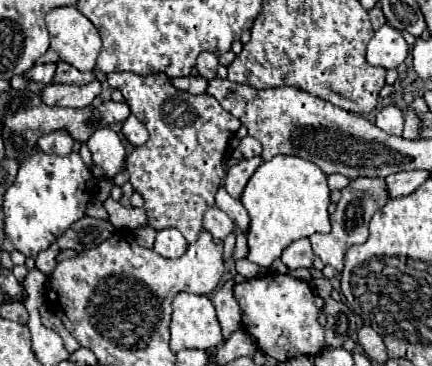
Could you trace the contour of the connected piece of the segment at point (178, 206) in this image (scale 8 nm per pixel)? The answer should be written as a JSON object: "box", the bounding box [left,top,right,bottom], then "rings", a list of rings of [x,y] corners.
{"box":[107,73,241,243],"rings":[[[109,73],[107,81],[111,87],[119,89],[131,109],[131,113],[147,127],[149,141],[141,147],[135,147],[127,159],[127,171],[129,171],[129,183],[133,189],[145,199],[143,209],[147,211],[147,221],[155,231],[161,229],[179,229],[187,243],[195,243],[199,231],[203,229],[201,219],[203,213],[215,205],[215,193],[221,187],[221,179],[225,177],[223,169],[223,155],[229,147],[229,141],[233,139],[233,133],[241,127],[239,119],[235,119],[231,113],[227,113],[217,99],[209,95],[191,95],[185,91],[177,91],[171,87],[169,77],[159,75],[135,75],[135,73]]]}

